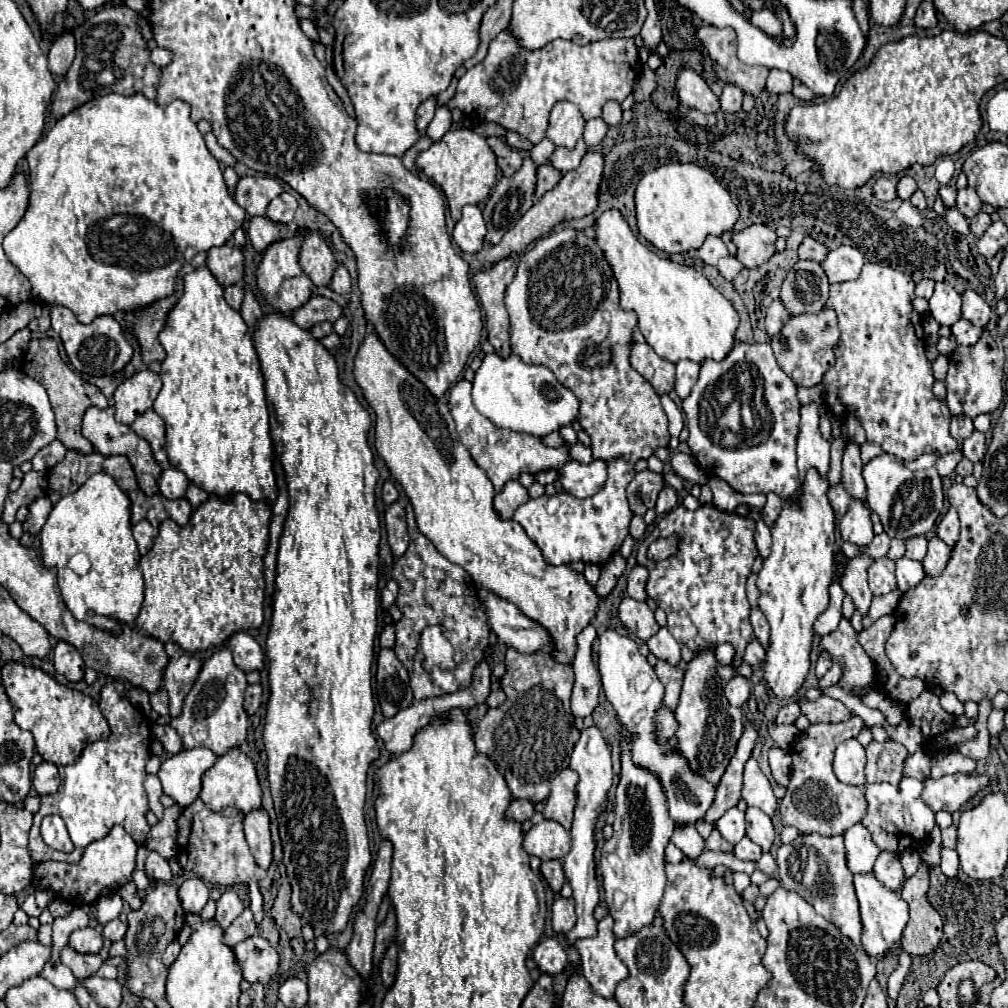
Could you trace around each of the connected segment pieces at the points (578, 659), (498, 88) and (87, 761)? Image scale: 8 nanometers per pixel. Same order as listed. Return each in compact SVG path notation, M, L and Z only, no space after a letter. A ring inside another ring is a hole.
M587 625L577 635L577 655L573 661L575 671L575 687L571 697L571 711L575 717L587 717L593 713L599 697L599 673L591 663L591 645L595 639L595 627Z
M505 29L491 41L487 57L479 65L467 69L459 79L457 93L447 107L449 111L461 110L468 118L495 122L505 129L517 131L531 143L539 143L545 137L549 113L557 101L573 101L585 121L601 117L605 101L615 99L621 103L631 93L639 75L641 65L633 39L603 39L583 47L565 39L555 39L543 49L525 51Z
M111 681L101 689L99 709L111 727L109 739L87 745L73 765L59 767L61 785L57 793L41 797L41 809L35 813L33 827L29 833L29 853L35 863L51 859L77 863L85 847L97 839L103 839L113 825L123 825L137 845L145 841L151 829L145 821L145 811L149 809L149 805L147 805L147 793L143 789L143 781L147 775L145 763L151 757L149 753L151 725L137 707L133 707L129 701L121 697L123 691L125 685L121 681ZM47 815L59 815L65 821L71 841L75 845L73 853L61 853L43 843L39 835L39 825Z

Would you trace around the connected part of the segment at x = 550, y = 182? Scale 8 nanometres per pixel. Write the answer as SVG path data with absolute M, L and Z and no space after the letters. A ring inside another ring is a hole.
M541 165L537 169L537 191L535 191L535 197L543 197L543 193L547 193L547 189L553 189L557 183L559 183L559 177L561 173L553 167L553 165Z

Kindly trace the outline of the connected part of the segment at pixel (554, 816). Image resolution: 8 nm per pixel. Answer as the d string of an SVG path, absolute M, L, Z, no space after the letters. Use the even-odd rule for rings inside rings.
M563 769L551 781L551 793L545 801L543 817L561 823L565 829L571 829L573 807L575 807L575 785L577 773L571 769Z

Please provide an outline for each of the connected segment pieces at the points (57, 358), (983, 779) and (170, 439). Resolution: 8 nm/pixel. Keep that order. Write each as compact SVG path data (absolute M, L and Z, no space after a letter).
M43 337L43 339L31 339L27 353L21 359L21 369L23 373L27 373L31 379L39 381L49 395L55 419L57 419L57 439L67 447L67 449L75 449L79 453L91 453L93 445L81 435L81 415L87 407L95 405L95 407L107 407L107 397L95 387L89 385L87 381L83 381L75 371L71 371L59 351L57 351L57 343L51 337Z
M965 773L945 775L941 779L927 779L923 789L923 801L935 813L937 811L955 813L981 789L989 785L997 785L997 779L991 779L987 775L965 775Z
M207 265L183 275L183 295L167 313L159 343L165 349L165 359L161 361L159 371L163 387L153 409L167 425L167 455L171 465L179 467L191 483L211 495L229 497L231 493L247 493L255 501L265 499L273 503L277 497L277 485L261 365L247 323L239 311L227 305L223 287L215 281Z

